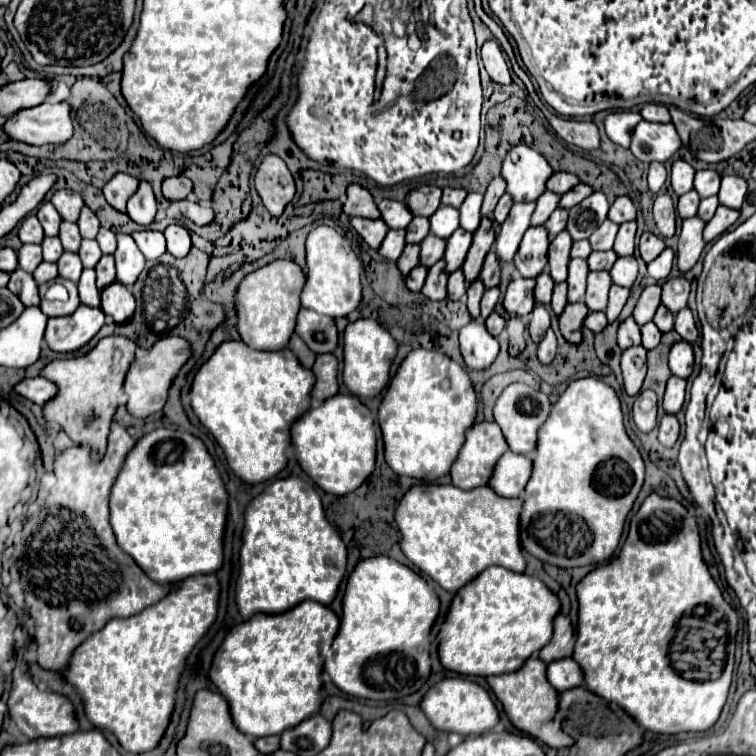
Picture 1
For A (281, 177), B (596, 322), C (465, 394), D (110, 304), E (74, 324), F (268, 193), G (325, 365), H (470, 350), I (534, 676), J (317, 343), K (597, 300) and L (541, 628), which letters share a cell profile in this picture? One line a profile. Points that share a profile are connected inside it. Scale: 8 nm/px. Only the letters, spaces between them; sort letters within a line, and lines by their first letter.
A F
B
C
D
E
G
H
I
J
K
L

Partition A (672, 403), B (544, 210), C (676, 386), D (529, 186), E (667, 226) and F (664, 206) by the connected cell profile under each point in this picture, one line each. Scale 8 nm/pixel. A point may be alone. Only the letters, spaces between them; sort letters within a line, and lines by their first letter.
A C
B
D
E F

